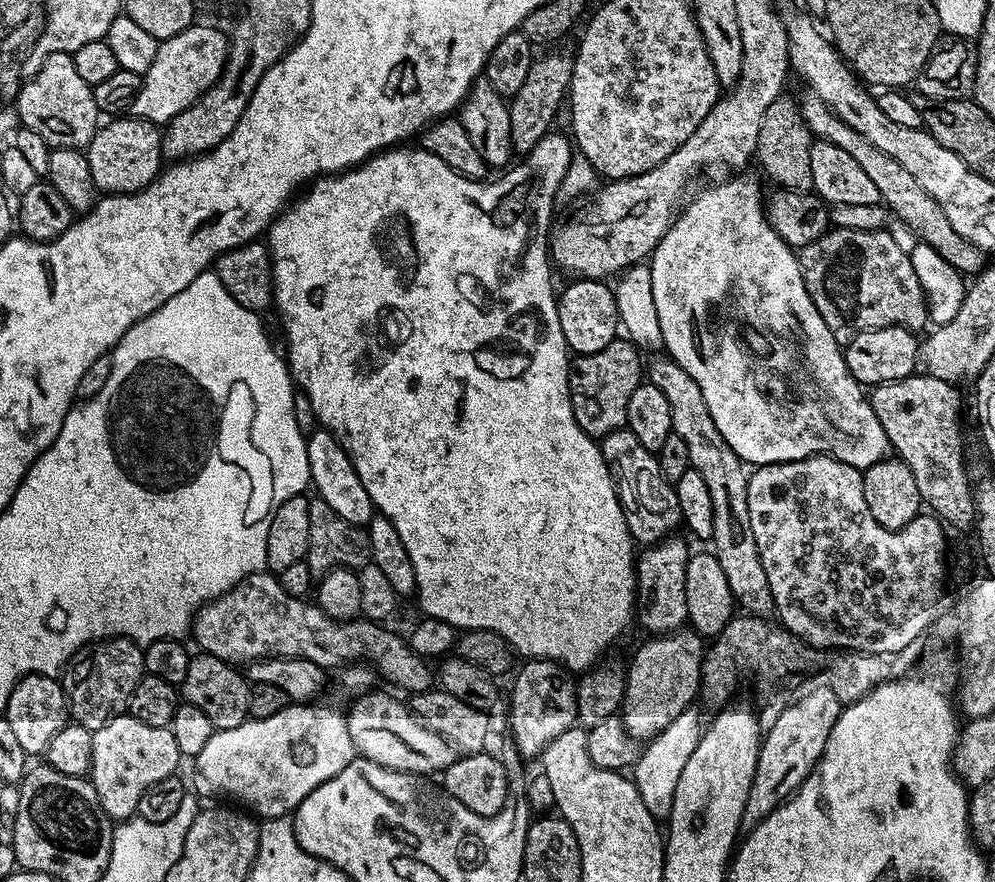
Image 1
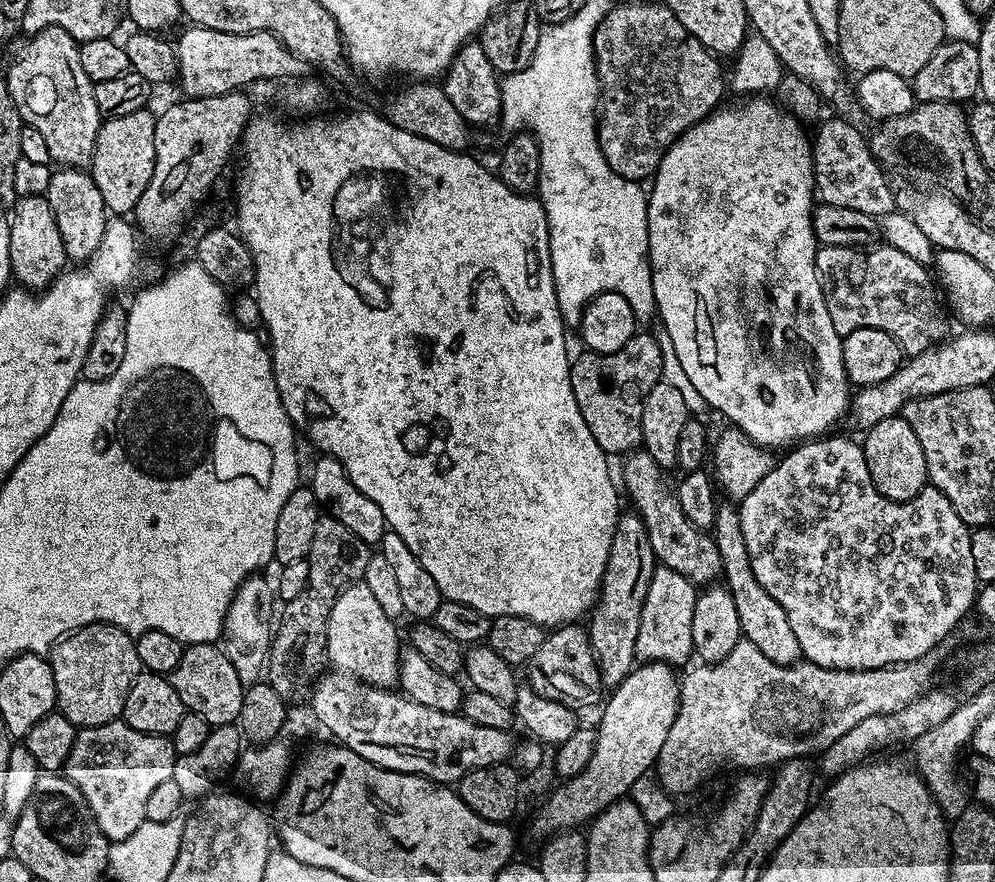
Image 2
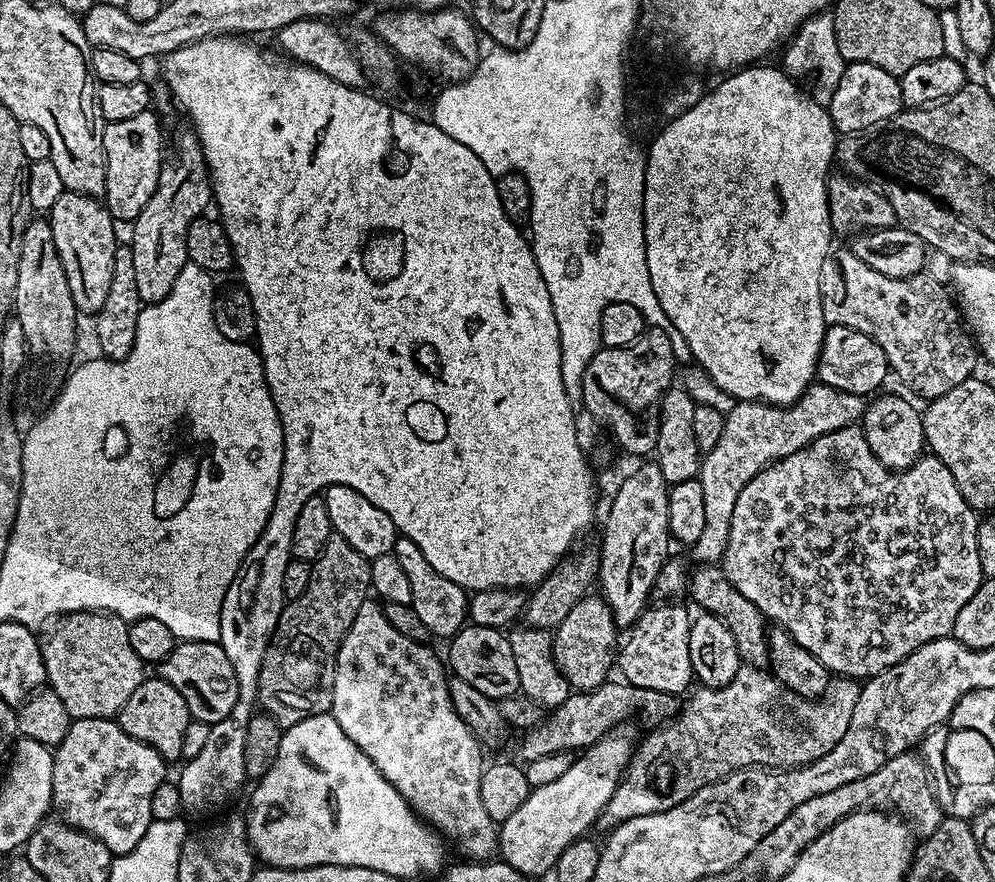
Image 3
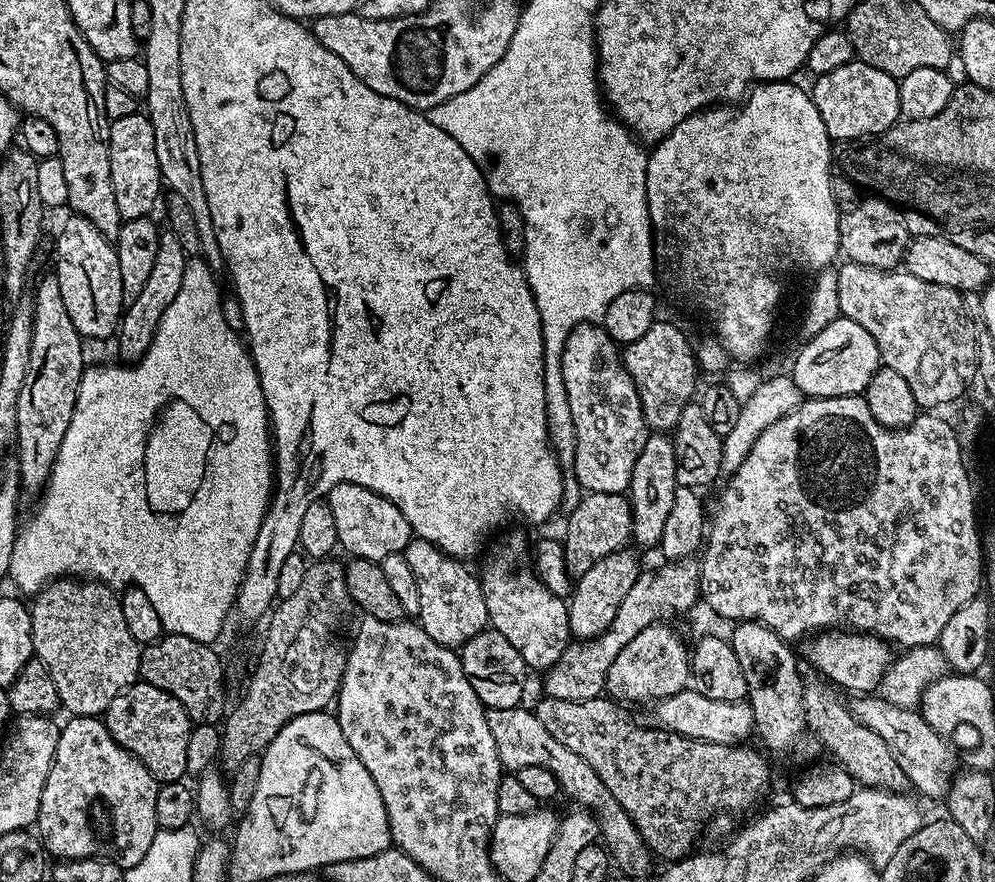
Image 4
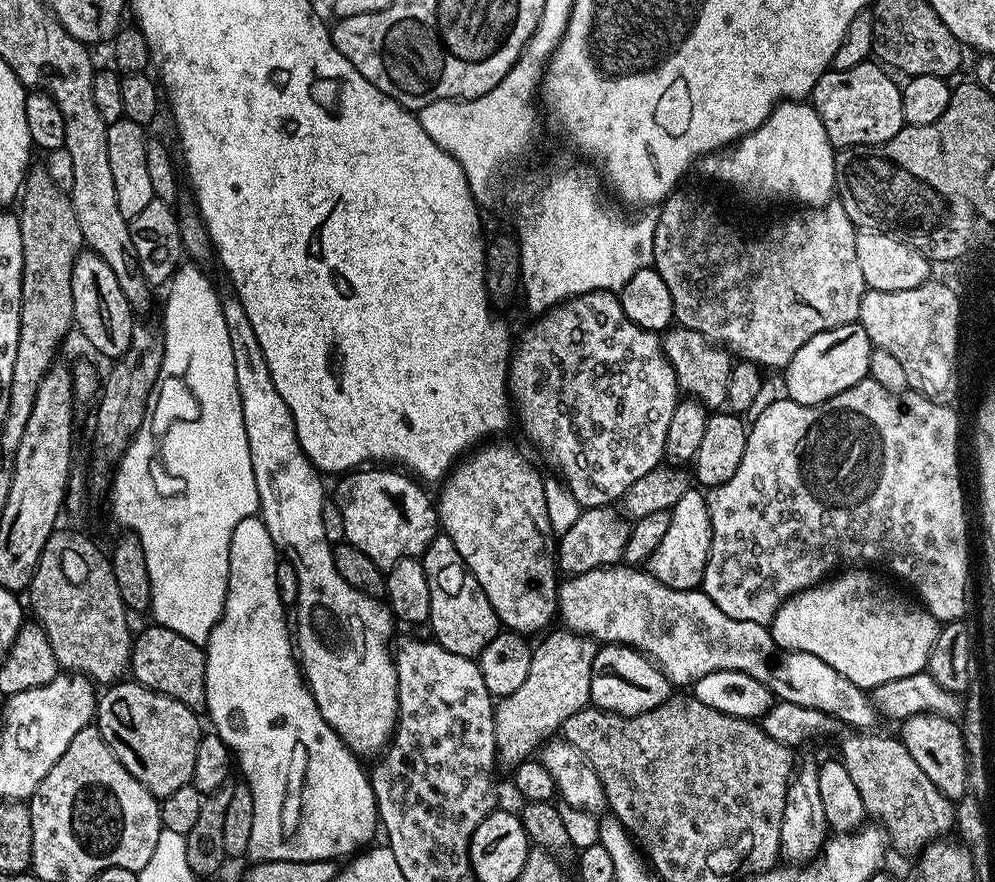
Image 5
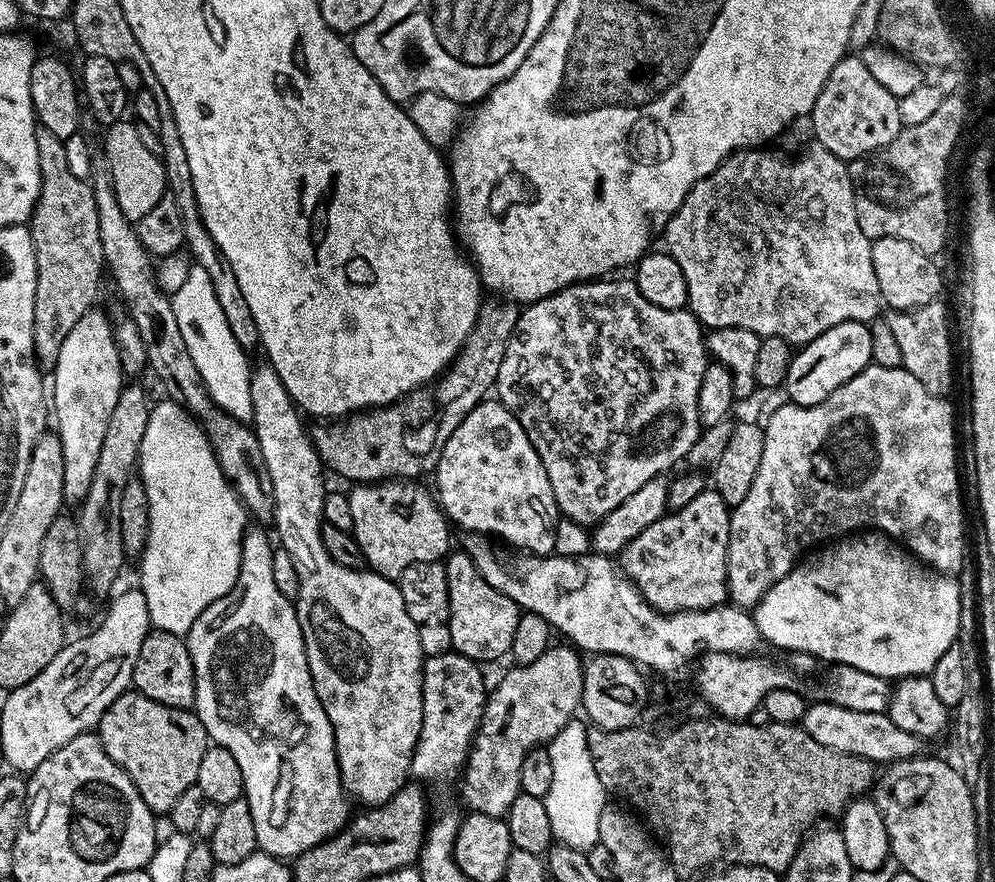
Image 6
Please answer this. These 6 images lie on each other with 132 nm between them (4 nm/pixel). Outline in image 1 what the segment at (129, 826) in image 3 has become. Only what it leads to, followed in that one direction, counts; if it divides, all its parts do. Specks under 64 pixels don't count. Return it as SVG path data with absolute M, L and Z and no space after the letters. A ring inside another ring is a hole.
M130 714L116 716L106 726L92 733L93 754L90 779L102 802L102 810L113 822L131 820L136 815L138 798L146 794L154 782L173 775L182 763L178 742L174 742L171 727L146 726Z

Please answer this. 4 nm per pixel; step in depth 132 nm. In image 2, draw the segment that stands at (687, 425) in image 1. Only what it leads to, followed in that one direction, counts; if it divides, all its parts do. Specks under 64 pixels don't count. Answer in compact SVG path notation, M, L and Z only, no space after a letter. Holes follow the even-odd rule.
M724 502L717 507L716 521L710 530L710 535L716 539L716 545L722 558L723 583L734 598L734 606L738 609L738 622L743 639L754 642L766 658L775 664L794 664L801 659L802 653L798 646L798 638L790 626L790 618L786 618L786 610L762 590L762 586L754 578L754 570L750 566L749 554L746 550L746 540L742 538L742 522L737 505Z

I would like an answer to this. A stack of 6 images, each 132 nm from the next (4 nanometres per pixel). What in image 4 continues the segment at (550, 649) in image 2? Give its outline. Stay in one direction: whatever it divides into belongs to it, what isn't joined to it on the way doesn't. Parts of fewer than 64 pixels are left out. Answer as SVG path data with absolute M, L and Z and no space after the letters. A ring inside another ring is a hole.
M623 548L611 552L606 558L594 562L585 574L577 577L568 600L568 629L575 639L600 636L612 625L618 606L627 594L630 594L631 587L637 582L642 571L642 566L639 566L637 558L629 550Z

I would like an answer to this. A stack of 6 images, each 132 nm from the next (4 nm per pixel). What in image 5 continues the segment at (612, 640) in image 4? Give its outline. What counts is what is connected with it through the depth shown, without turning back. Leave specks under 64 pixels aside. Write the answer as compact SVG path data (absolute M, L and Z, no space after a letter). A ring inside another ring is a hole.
M549 631L543 637L545 640L532 648L529 676L518 690L495 705L496 754L501 765L515 766L529 759L538 746L563 729L570 714L589 707L592 699L590 674L597 641L576 632L559 631Z

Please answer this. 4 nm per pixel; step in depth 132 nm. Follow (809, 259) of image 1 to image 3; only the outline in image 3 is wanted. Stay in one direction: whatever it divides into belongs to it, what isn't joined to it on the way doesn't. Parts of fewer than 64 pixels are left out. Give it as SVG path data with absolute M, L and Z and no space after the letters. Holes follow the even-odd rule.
M844 250L844 252L840 252L835 256L836 253L831 258L825 260L820 282L820 297L822 298L825 325L837 324L838 326L846 326L850 330L858 330L862 334L869 336L882 350L882 354L886 354L888 367L894 373L894 376L897 376L902 383L909 384L918 395L924 396L923 399L925 401L933 400L942 394L946 394L946 390L954 390L954 386L966 382L975 373L972 371L976 368L976 360L978 361L978 349L962 319L962 313L957 301L953 299L945 285L939 284L938 281L927 274L903 276L902 278L890 278L886 274L878 274L878 270L870 270L870 266L866 266L866 262L862 262L862 258L858 258L851 250Z

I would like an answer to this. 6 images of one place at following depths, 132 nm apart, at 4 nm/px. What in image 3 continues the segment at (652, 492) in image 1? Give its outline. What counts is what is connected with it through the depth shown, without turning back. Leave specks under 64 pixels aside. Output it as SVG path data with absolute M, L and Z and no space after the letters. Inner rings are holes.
M704 562L696 567L700 568L691 569L688 577L687 595L692 595L693 602L700 607L700 610L709 616L718 618L724 623L726 630L730 630L730 634L734 634L734 646L738 646L738 654L743 663L757 666L767 665L770 628L763 614L758 610L758 606L754 606L754 602L750 602L750 598L746 598L743 594L738 594L738 590L734 590L730 578L726 578L723 567L712 562Z

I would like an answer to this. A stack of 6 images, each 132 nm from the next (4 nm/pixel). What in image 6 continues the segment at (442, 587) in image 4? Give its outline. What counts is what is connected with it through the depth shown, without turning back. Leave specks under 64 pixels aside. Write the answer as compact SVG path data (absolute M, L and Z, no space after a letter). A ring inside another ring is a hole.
M463 550L453 551L443 561L448 587L448 640L451 651L477 662L496 660L511 653L515 631L518 630L522 609L506 594L494 590L474 566L474 562Z

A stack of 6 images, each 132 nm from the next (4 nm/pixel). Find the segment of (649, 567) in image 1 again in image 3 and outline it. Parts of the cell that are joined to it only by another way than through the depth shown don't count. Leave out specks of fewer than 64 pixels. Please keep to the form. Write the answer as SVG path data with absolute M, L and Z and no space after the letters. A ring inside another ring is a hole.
M680 602L653 603L644 609L639 620L632 625L627 633L628 641L623 641L618 652L618 670L625 681L636 688L687 693L688 683L693 683L692 667L690 666L690 630L693 617ZM656 604L656 605L655 605ZM624 646L624 649L623 649ZM688 688L688 689L687 689Z

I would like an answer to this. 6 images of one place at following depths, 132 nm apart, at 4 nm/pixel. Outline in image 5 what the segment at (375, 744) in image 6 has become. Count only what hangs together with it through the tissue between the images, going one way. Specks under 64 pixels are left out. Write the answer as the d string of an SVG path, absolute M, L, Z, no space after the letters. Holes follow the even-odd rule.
M228 294L221 299L222 318L226 318L226 334L230 334L230 350L234 350L234 378L238 378L238 394L242 402L242 414L246 426L246 438L250 446L250 462L254 466L254 482L258 486L258 513L264 521L270 538L274 538L277 553L294 566L298 574L298 598L294 605L294 644L298 649L298 663L302 675L312 693L314 702L326 718L326 722L342 738L342 742L357 757L375 757L383 753L396 730L398 714L398 678L396 661L390 645L392 640L392 609L383 599L360 592L334 566L333 545L329 544L322 530L322 506L326 503L321 473L306 458L296 434L296 423L270 378L270 366L266 366L266 354L258 343L258 334L242 310L242 302Z

